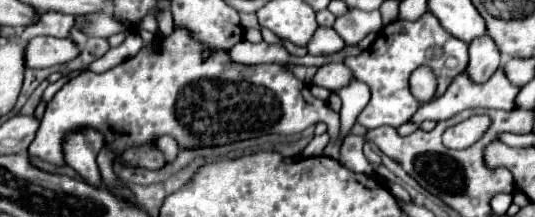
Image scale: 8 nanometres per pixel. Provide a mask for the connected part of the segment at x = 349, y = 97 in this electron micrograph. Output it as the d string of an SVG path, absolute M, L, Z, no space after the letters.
M353 77L351 84L347 88L339 90L339 96L343 100L343 108L339 112L340 136L347 136L349 134L347 130L351 130L351 126L357 122L357 116L367 106L371 93L370 89L363 82L359 82Z

